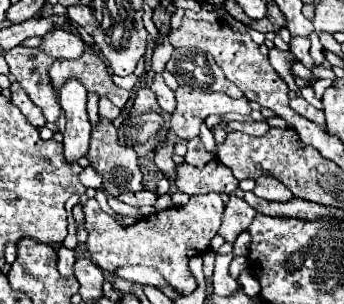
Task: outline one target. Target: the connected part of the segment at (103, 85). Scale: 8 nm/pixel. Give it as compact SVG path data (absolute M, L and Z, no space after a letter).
M84 51L78 59L56 59L50 65L50 81L56 93L68 79L78 79L88 93L106 97L120 109L130 97L130 91L124 91L112 83L104 61L94 51Z

